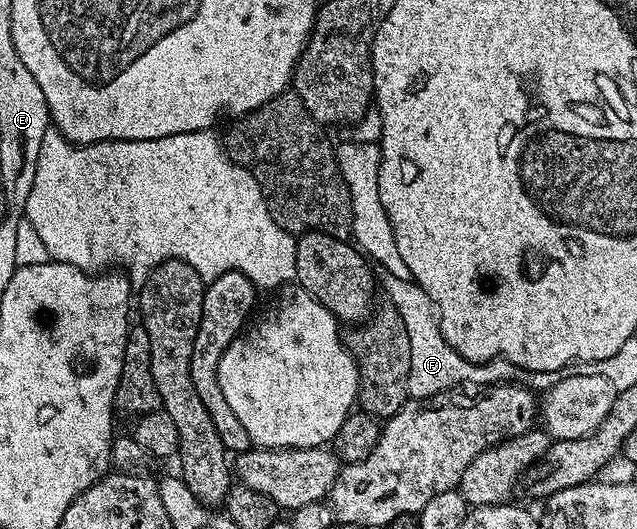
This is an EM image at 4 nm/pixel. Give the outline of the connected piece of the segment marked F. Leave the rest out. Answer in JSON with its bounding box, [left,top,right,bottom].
[382,273,562,398]

